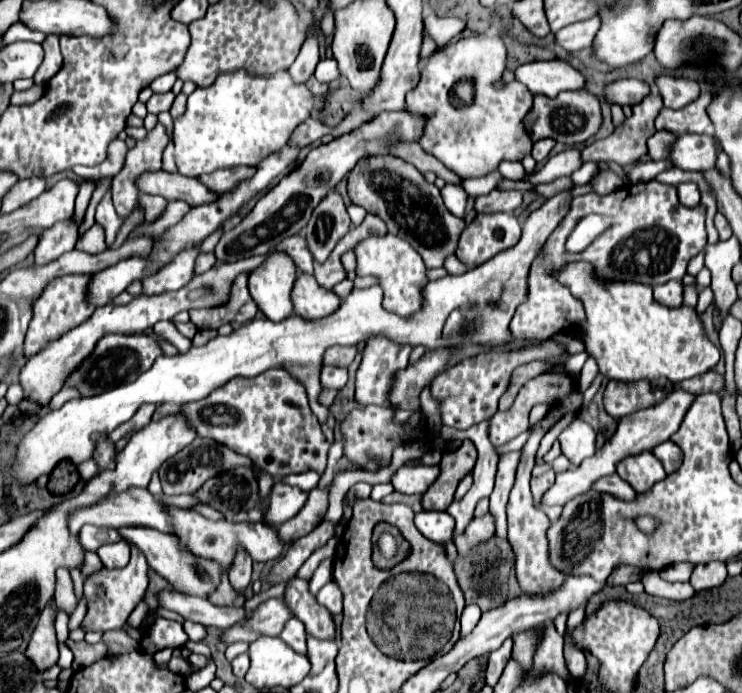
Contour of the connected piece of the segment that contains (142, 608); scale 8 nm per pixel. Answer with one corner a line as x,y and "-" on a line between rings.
140,601
140,603
136,605
136,609
130,613
128,623
130,623
134,629
138,629
140,621
142,621
146,615
148,615
148,603
146,603
146,601

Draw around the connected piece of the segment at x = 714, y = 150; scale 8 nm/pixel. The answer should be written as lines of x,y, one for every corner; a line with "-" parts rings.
680,135
670,145
670,163
682,171
708,171
716,167
720,141
714,135

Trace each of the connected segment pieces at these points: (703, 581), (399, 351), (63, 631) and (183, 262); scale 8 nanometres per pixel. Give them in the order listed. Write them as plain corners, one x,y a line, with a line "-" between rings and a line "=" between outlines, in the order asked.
714,561
714,563
706,563
706,565
696,565
694,571
692,571
692,577
690,577
690,583
696,591
702,591
702,589
712,589
712,587
718,587
724,583
726,579
726,563
722,561
=
374,335
364,343
362,363
356,375
356,401
360,405
388,405
384,401
384,389
388,389
388,377
396,369
408,365
412,345
396,345
388,337
=
64,611
58,613
58,619
56,619
56,635
58,635
58,641
64,643
68,639
68,615
=
200,247
188,249
188,253
180,253
176,261
168,263
168,269
162,269
160,275
148,277
148,281
142,281
144,295
156,295
156,293
168,293
178,291
194,277
194,265
200,255

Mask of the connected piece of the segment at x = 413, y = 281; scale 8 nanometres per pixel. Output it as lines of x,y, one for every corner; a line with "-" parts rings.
392,233
370,235
354,247
354,253
356,253
356,275
358,277
372,275
378,279
378,285
384,291
382,303
384,309
388,309
390,313
400,313
402,317
410,317
412,313
418,313
424,307
422,289
430,281
426,273
428,269
406,239
396,237

